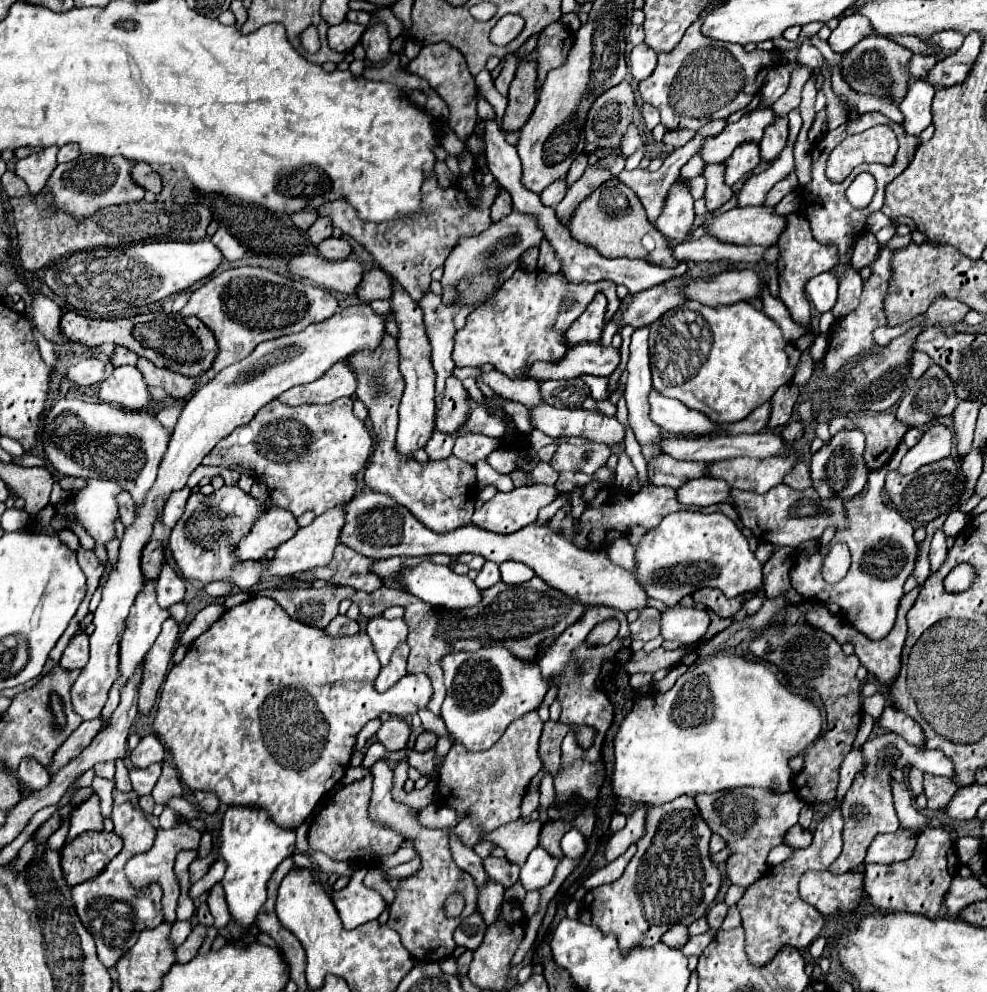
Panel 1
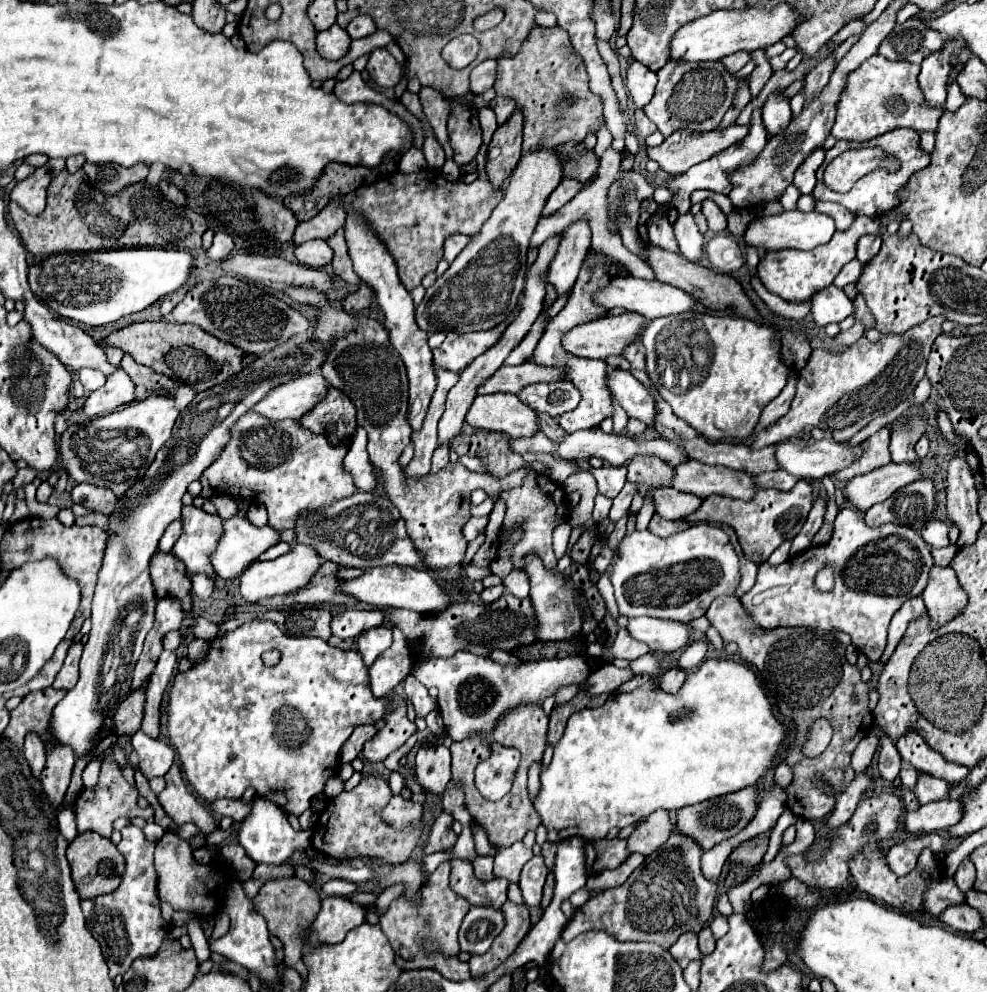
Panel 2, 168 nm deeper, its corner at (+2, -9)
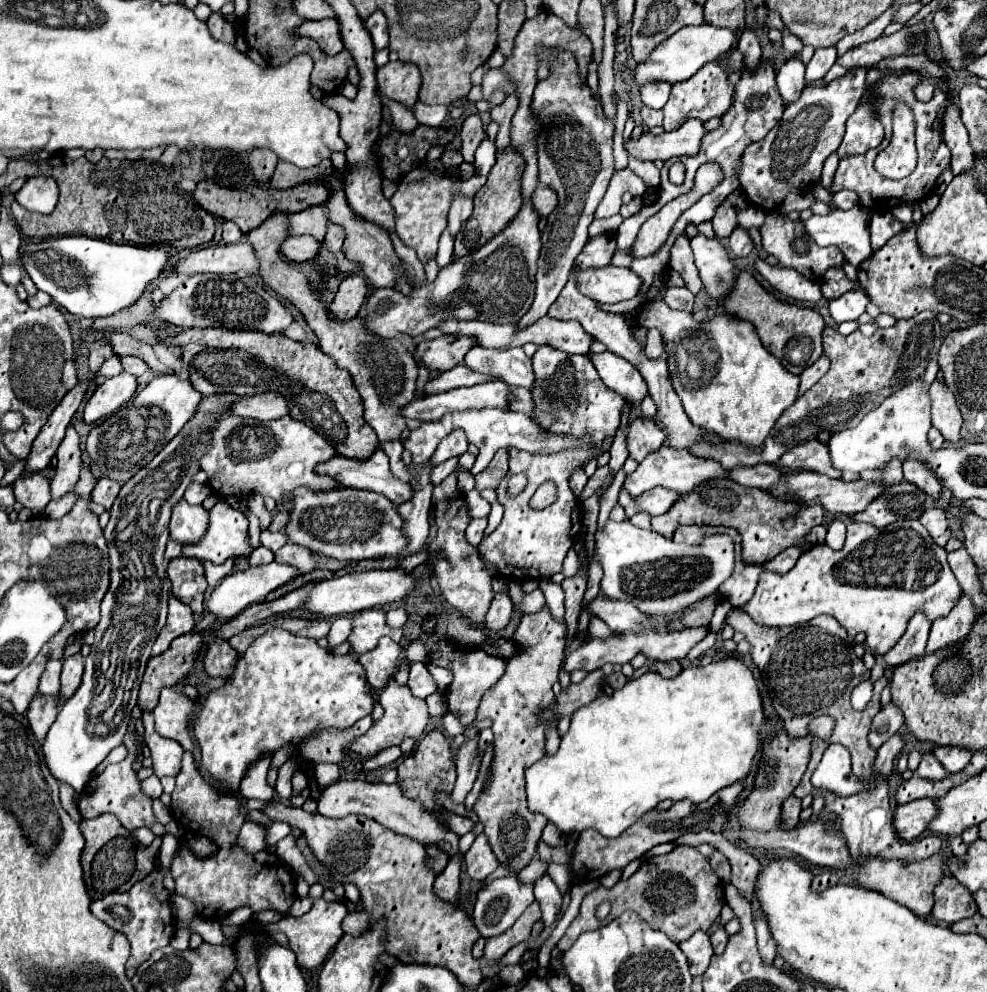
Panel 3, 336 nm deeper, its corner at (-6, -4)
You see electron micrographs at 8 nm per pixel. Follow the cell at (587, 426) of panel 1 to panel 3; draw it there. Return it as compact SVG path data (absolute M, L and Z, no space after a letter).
M503 381L481 383L475 387L451 389L437 395L425 395L405 407L405 415L419 421L437 421L441 415L469 409L503 409L509 411L509 385Z

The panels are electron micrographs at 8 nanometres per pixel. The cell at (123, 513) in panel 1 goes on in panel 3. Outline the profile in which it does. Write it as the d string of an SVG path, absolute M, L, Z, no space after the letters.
M103 477L103 479L99 479L99 481L97 481L97 485L95 485L95 489L93 489L91 497L93 497L93 501L95 501L95 503L103 505L105 509L109 509L109 507L113 505L113 501L115 501L115 497L117 497L119 489L121 489L121 485L119 485L117 481L111 481L111 479Z

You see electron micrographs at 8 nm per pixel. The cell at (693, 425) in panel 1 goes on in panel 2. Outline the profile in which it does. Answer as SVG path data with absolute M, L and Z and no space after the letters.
M615 368L611 374L605 376L605 380L609 394L619 402L629 418L637 418L647 426L653 426L655 400L651 392L637 378L633 378L631 372Z

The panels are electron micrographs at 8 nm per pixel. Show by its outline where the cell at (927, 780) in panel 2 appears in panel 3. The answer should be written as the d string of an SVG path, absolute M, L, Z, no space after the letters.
M923 753L923 759L921 759L917 773L919 773L919 777L931 779L931 781L943 781L947 777L947 771L931 753Z

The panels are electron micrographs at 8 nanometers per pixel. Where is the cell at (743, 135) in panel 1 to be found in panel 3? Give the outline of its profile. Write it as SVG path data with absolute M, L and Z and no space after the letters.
M689 119L685 121L679 129L671 133L661 133L661 135L651 135L645 133L637 141L627 141L625 149L627 153L639 157L639 159L649 159L649 161L667 161L673 157L695 157L701 151L701 141L703 135L707 133L703 121L699 119Z

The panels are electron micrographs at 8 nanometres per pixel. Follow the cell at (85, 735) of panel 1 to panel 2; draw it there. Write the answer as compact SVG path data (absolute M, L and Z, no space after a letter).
M147 682L133 690L117 708L115 712L115 728L113 732L117 732L119 736L133 736L139 728L141 728L141 712L143 712L143 704L145 704L145 690L147 690Z

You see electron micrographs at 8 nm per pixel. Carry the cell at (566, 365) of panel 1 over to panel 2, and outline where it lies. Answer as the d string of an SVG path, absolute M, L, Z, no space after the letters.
M523 362L519 366L501 366L493 376L483 380L477 388L477 394L491 394L491 392L511 392L517 394L527 384L535 382L555 382L565 372L561 368L543 368L533 362Z

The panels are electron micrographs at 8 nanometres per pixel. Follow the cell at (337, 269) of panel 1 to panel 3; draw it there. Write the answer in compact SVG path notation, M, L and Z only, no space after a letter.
M247 241L235 245L211 245L191 253L177 263L177 273L237 273L245 271L259 277L259 259Z

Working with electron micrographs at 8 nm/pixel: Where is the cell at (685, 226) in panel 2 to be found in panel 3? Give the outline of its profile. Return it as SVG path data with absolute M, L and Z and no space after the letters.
M697 233L691 239L691 249L695 253L695 265L707 295L711 303L717 305L717 301L723 299L725 293L729 293L733 287L733 277L737 273L733 261L717 239L707 239L703 233Z

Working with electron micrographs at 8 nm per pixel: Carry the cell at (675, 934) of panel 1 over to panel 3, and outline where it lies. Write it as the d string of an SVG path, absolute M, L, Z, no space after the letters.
M695 931L687 941L679 943L679 947L685 953L685 957L689 959L691 975L703 975L713 957L713 947L711 947L709 935L703 931Z

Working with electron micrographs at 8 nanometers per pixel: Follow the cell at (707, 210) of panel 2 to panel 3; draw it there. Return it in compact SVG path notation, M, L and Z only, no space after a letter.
M729 203L719 205L713 219L711 219L711 223L713 223L713 229L715 229L717 237L729 237L739 227L733 205L729 205Z

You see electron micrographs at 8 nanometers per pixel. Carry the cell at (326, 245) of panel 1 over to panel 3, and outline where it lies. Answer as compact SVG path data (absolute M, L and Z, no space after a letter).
M299 235L299 237L289 237L281 251L291 259L291 261L309 261L315 259L315 255L319 255L321 251L321 243L311 235Z

